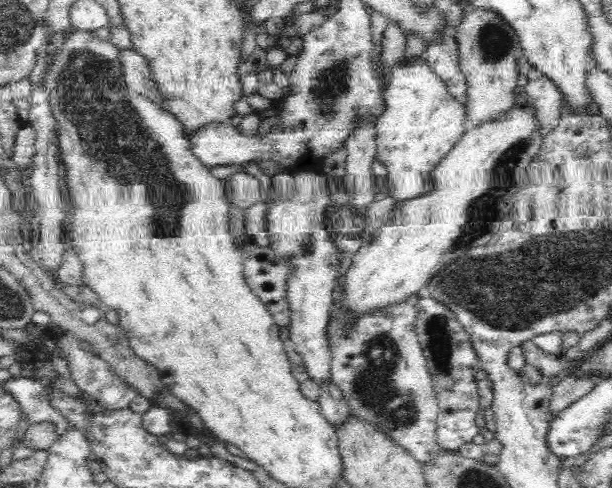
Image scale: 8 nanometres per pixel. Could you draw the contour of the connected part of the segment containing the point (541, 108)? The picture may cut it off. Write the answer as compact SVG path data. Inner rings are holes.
M535 69L527 74L528 83L521 89L529 96L533 107L533 119L537 123L537 135L545 138L559 122L560 110L563 106L562 96L545 75Z

